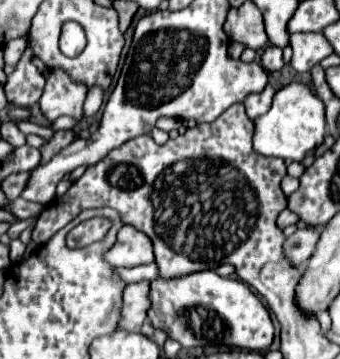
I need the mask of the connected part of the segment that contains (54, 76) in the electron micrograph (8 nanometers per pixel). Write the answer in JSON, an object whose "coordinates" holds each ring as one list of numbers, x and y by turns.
{"coordinates":[[53,68,47,76,47,86,41,96,41,110,43,116,53,122,59,116,83,116,83,102,87,96,87,88,83,84,75,84,67,72,61,68]]}

